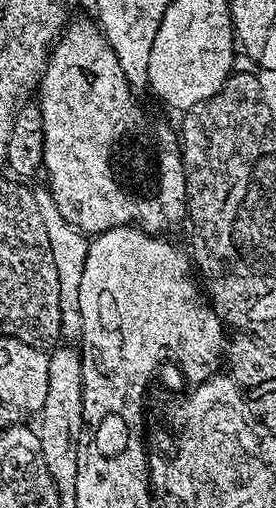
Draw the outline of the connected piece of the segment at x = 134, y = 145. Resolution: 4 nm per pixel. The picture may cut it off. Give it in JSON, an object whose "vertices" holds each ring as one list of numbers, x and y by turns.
{"vertices":[[71,19,66,25,65,31,58,37,50,54,50,61,46,63,46,69,42,80,38,84,36,103,42,115,44,128,44,154,42,155,42,168,46,172,45,183,54,199,56,210,72,227,83,234,97,234,106,232,110,228,119,226,133,226,151,234,170,234,178,223,185,221,188,216,188,199,186,197,186,167,182,164,182,149,180,136,174,132,162,120,153,120,146,113,144,105,138,101,139,93,131,88,128,78,124,78,124,70,120,68,120,62,112,50,112,46,106,41,106,35,98,27,93,19]]}

